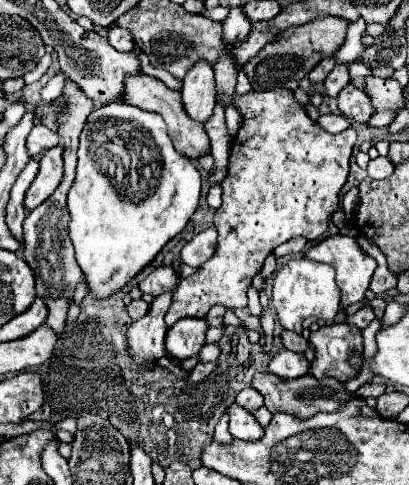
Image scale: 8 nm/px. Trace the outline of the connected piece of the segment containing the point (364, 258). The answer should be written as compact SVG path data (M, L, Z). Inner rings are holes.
M328 236L322 242L314 244L310 250L306 250L306 258L316 260L316 262L328 262L336 270L336 284L342 292L342 300L340 300L342 308L348 308L350 304L364 300L364 294L370 286L370 278L376 270L376 260L360 248L356 238L352 238L352 236ZM340 280L346 280L346 284L340 286Z

